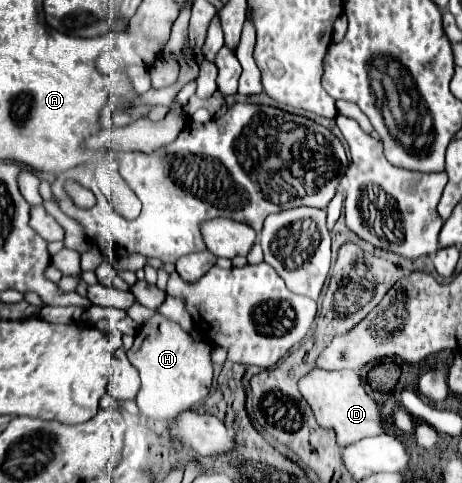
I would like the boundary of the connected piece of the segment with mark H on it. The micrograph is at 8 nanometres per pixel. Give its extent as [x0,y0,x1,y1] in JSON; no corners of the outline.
[128,312,212,420]

